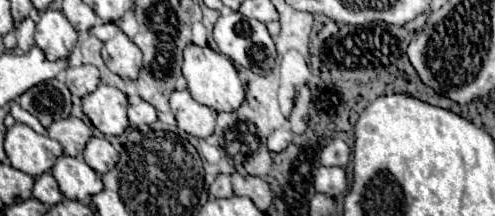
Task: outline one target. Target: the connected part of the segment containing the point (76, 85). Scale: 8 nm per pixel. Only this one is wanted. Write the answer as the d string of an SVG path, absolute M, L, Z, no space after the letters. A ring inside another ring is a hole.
M84 64L84 66L66 70L66 86L78 98L94 92L98 84L100 84L100 74L98 74L98 68L94 66Z

